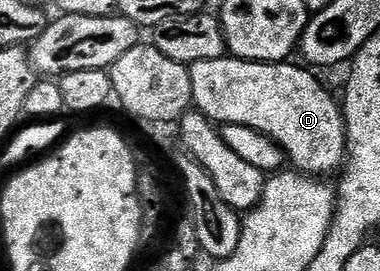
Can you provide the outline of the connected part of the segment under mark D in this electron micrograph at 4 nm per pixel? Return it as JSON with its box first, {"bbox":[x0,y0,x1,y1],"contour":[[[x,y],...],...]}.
{"bbox":[189,57,346,177],"contour":[[[233,57],[196,61],[189,64],[193,106],[215,124],[248,125],[272,137],[281,145],[287,160],[298,166],[299,172],[311,177],[330,177],[326,175],[332,174],[334,170],[335,174],[346,161],[346,118],[342,116],[339,100],[330,96],[329,89],[314,76],[317,74],[302,67],[297,67],[294,61],[253,63]]]}

